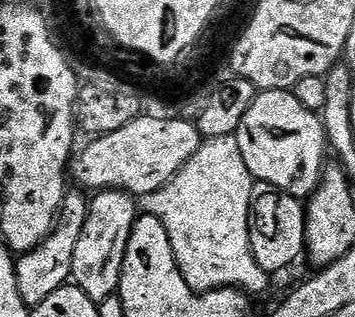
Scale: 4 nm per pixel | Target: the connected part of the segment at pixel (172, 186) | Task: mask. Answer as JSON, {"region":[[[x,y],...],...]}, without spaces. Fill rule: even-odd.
{"region":[[[228,135],[204,140],[187,165],[183,165],[163,189],[155,189],[155,193],[144,196],[144,214],[157,217],[163,229],[167,229],[183,281],[193,291],[204,293],[218,291],[221,287],[235,287],[256,297],[268,289],[270,272],[264,271],[251,253],[249,207],[253,204],[254,194],[255,180],[247,169],[247,161],[243,161],[243,153],[239,153],[239,141],[236,135]]]}

